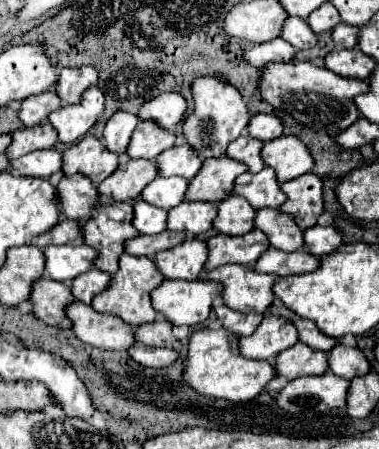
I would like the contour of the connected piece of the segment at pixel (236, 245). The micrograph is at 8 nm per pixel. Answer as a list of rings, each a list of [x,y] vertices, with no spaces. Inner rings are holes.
[[[253,229],[245,235],[215,235],[209,241],[209,259],[205,269],[215,269],[225,263],[241,263],[241,265],[255,265],[263,251],[269,249],[267,235],[259,229]]]

